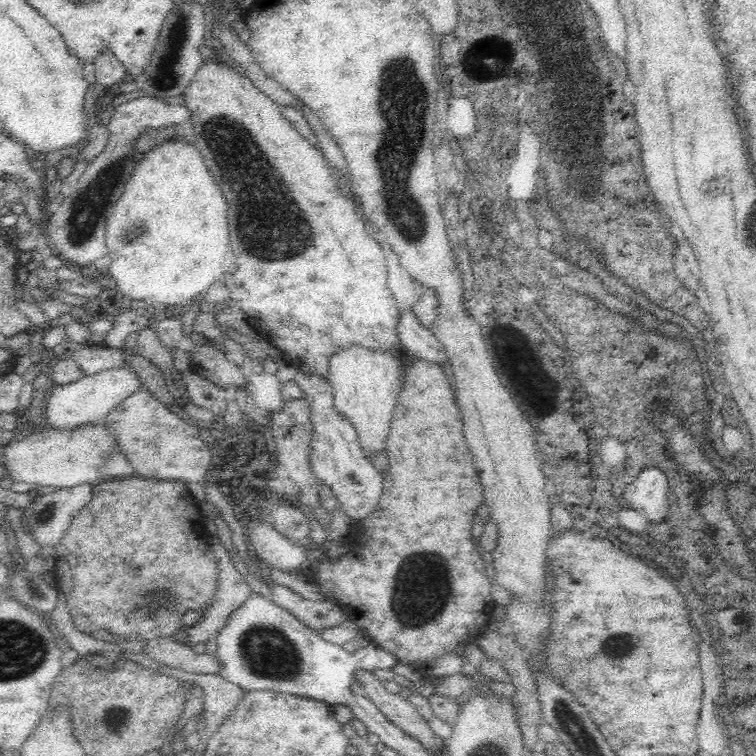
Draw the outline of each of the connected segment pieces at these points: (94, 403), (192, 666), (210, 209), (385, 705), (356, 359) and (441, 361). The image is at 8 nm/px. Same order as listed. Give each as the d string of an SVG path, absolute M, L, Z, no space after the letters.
M108 369L65 385L51 386L44 401L48 428L73 431L80 427L102 423L105 416L132 392L140 388L140 379L133 369Z
M165 640L153 643L141 652L148 659L170 668L181 668L186 672L198 674L214 674L220 670L220 663L214 655L197 654L190 644L183 641Z
M182 140L160 144L158 148L145 152L144 158L135 164L132 176L128 179L119 202L116 202L116 206L114 206L114 212L107 218L105 243L109 252L107 259L101 265L103 273L111 274L110 283L114 288L120 290L122 295L126 295L132 304L137 300L154 300L154 302L164 302L166 306L178 306L178 304L194 298L196 294L202 294L213 282L222 279L234 264L235 256L231 249L230 238L228 238L226 208L228 208L226 197L214 182L214 178L210 176L210 172L206 170L204 159L202 159L201 153L195 146Z
M372 667L358 668L352 672L352 680L364 688L368 698L378 710L406 735L413 736L426 748L438 754L444 744L428 726L427 721L412 706L411 702L398 695L391 695L372 671Z
M360 346L340 349L329 360L329 383L333 389L334 409L352 423L360 447L370 458L384 451L391 422L402 388L402 364L392 354L368 351Z
M411 309L401 311L397 328L402 351L410 356L411 360L428 361L444 370L450 366L451 362L438 337L430 329L424 328L418 323L418 319Z

